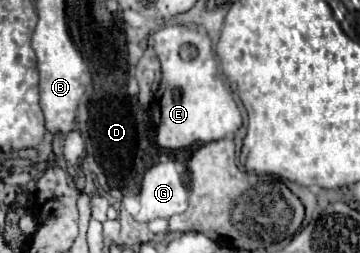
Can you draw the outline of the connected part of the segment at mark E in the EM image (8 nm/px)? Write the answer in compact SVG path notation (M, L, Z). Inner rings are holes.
M166 25L154 31L148 43L154 47L162 63L162 97L160 103L158 93L154 99L156 143L164 149L186 149L194 143L210 143L226 135L234 135L242 125L242 115L230 87L216 71L214 51L208 33L200 29L190 29L186 25ZM184 47L194 47L194 59L182 59Z

